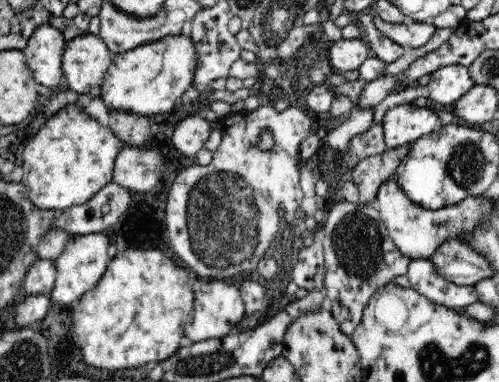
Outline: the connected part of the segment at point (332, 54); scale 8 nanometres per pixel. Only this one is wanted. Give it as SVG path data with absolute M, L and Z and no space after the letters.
M340 39L328 44L329 69L333 74L357 70L371 56L365 39Z

